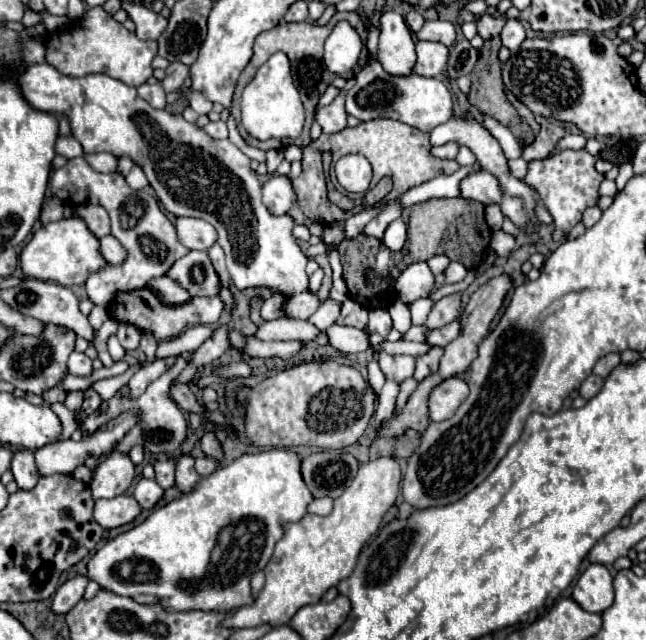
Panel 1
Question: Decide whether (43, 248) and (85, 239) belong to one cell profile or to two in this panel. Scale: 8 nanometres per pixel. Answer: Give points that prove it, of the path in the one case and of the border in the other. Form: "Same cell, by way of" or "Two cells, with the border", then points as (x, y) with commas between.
Same cell, by way of (64, 243)

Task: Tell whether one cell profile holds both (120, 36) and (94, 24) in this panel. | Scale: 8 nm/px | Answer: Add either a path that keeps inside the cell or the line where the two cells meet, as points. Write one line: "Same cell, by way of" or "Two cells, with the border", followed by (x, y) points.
Same cell, by way of (107, 31)

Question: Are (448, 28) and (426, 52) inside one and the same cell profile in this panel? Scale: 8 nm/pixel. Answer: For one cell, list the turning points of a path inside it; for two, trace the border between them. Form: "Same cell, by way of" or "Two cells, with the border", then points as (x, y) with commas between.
Two cells, with the border (415, 39), (441, 43), (447, 46), (447, 48), (449, 49)

